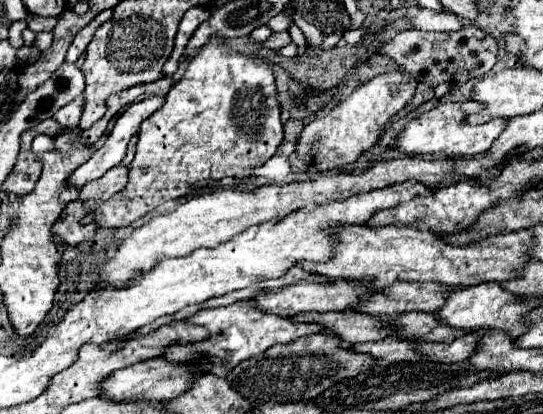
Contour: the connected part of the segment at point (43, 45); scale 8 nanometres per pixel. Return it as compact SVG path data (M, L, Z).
M38 32L35 34L34 46L40 51L47 50L53 43L53 33L50 32Z

